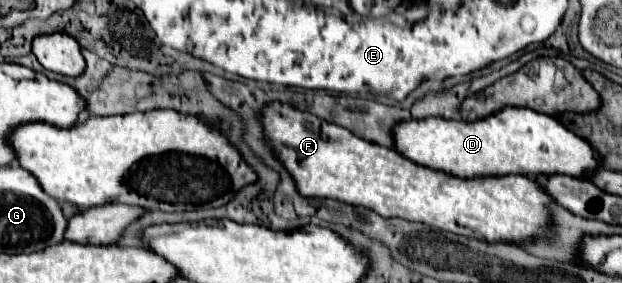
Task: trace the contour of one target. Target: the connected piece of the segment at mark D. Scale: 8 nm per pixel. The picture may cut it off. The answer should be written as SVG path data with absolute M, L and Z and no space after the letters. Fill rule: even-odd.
M505 106L493 116L475 122L445 118L403 120L393 128L393 142L395 150L411 162L463 178L505 174L583 176L585 172L599 168L599 156L595 150L569 132L557 118L517 106Z

